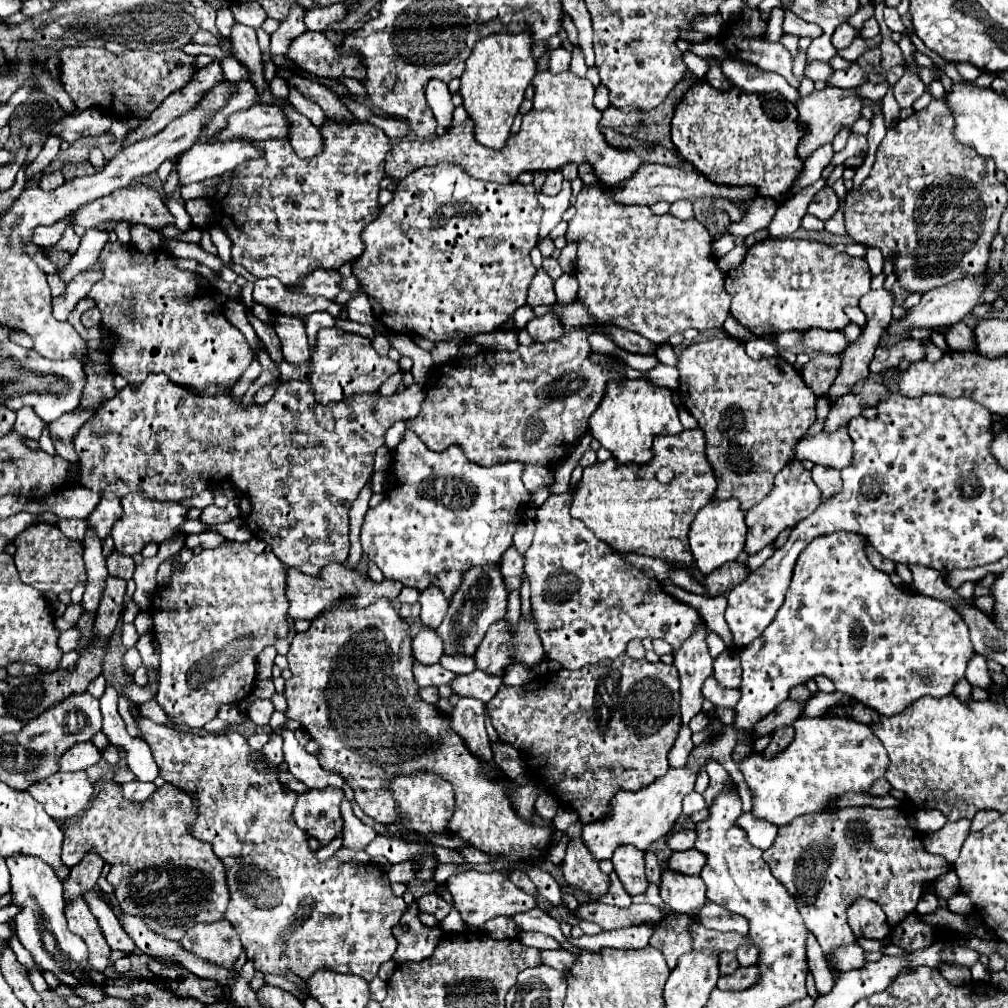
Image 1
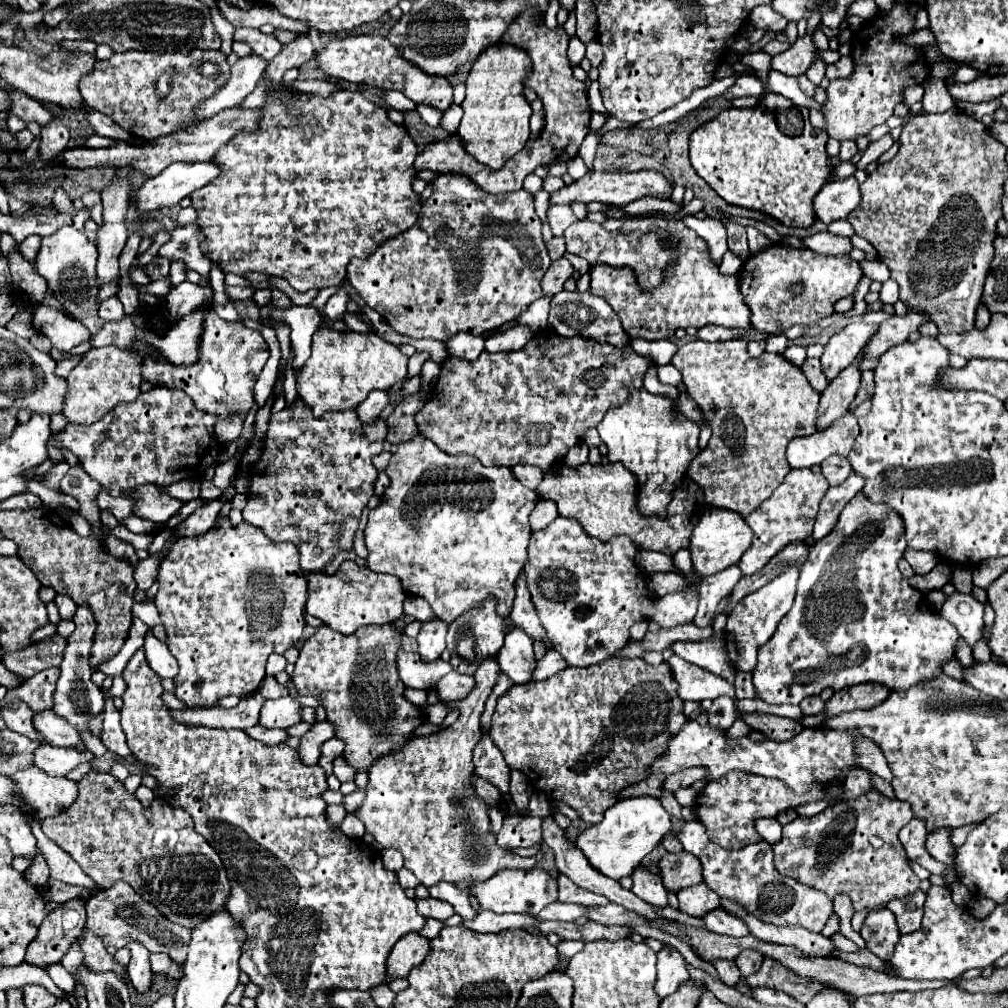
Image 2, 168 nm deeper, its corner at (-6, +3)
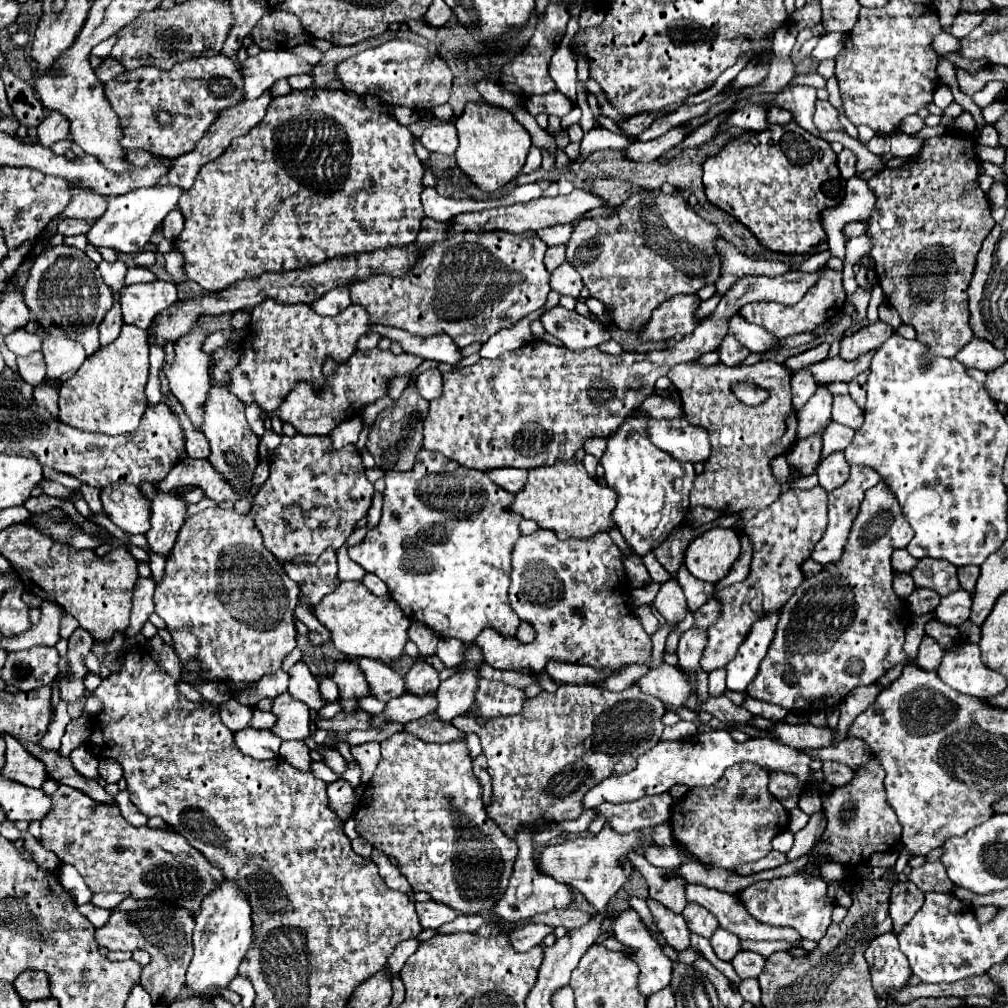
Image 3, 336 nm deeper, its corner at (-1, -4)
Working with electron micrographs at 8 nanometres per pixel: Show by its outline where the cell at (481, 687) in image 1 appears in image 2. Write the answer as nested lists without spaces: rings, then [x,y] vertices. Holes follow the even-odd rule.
[[[450,671],[446,677],[442,677],[432,687],[432,691],[436,691],[438,701],[452,703],[452,701],[460,701],[462,697],[466,697],[466,693],[470,693],[472,687],[474,687],[474,679],[472,677],[462,677],[460,673]]]

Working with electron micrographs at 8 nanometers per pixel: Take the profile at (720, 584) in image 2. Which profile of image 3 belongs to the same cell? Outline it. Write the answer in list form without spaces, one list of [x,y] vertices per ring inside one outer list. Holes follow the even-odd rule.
[[[741,534],[741,554],[739,554],[737,562],[731,566],[731,572],[715,584],[715,592],[721,592],[721,588],[733,586],[733,584],[745,580],[749,574],[749,564],[751,564],[751,542],[747,540],[745,534]]]

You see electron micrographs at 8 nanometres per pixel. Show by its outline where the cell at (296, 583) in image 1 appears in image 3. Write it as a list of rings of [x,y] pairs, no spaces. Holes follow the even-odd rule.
[[[341,582],[331,594],[323,596],[313,614],[331,632],[331,640],[337,650],[349,658],[369,656],[383,662],[391,662],[401,656],[407,642],[407,628],[411,624],[391,596],[375,596],[363,586],[363,582]]]

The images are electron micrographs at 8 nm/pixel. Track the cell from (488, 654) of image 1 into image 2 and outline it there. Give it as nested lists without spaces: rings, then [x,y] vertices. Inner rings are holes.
[[[490,657],[474,673],[476,685],[464,699],[458,701],[460,717],[448,729],[436,731],[430,737],[414,737],[414,741],[408,741],[400,749],[390,751],[368,769],[366,799],[356,809],[356,817],[366,825],[366,833],[370,833],[382,847],[398,849],[404,855],[404,867],[412,871],[426,887],[432,887],[438,881],[448,881],[466,891],[474,883],[486,881],[502,869],[530,869],[540,861],[540,855],[520,857],[514,855],[512,849],[498,847],[496,835],[492,835],[490,831],[488,805],[472,791],[472,779],[476,775],[472,751],[480,741],[480,717],[484,711],[484,703],[492,693],[496,677],[498,663],[494,657]]]

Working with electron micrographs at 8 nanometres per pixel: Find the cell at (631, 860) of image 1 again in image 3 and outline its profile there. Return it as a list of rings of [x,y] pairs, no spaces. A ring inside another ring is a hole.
[[[647,898],[647,906],[653,914],[653,920],[655,920],[659,932],[667,940],[667,944],[673,946],[677,952],[687,950],[689,948],[689,928],[685,924],[683,916],[669,912],[669,908],[661,908],[661,904],[657,904],[657,900]]]

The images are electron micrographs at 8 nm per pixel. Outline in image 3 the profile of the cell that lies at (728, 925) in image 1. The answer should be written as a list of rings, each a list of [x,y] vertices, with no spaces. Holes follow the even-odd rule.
[[[717,928],[717,932],[711,936],[711,946],[721,960],[731,962],[733,956],[741,950],[741,940],[737,936],[733,936],[731,932]]]

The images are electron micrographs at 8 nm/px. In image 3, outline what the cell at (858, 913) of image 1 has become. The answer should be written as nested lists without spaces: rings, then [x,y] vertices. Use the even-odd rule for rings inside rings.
[[[893,932],[875,936],[865,950],[865,960],[871,964],[871,980],[879,998],[887,998],[891,988],[907,986],[911,968],[905,954],[899,950],[899,942]]]

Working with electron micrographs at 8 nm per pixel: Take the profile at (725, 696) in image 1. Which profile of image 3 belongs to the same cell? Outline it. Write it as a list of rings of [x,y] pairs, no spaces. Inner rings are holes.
[[[659,664],[657,668],[649,670],[641,680],[639,688],[673,708],[683,708],[685,700],[691,696],[691,682],[677,666]]]

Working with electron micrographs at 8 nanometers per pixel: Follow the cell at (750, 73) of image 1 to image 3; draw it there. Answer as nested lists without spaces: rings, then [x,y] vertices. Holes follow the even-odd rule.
[[[685,124],[671,128],[669,132],[665,132],[663,136],[649,140],[649,142],[639,142],[639,144],[631,144],[627,148],[627,156],[631,156],[637,162],[651,162],[657,160],[659,156],[663,156],[665,152],[673,150],[675,146],[679,146],[691,132],[687,130]]]

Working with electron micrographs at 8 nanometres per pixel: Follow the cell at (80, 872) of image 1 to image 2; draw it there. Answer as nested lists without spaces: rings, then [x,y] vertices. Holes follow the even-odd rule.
[[[72,899],[60,909],[54,909],[42,923],[38,937],[28,945],[26,963],[46,969],[60,963],[70,945],[80,937],[86,923],[84,899]]]

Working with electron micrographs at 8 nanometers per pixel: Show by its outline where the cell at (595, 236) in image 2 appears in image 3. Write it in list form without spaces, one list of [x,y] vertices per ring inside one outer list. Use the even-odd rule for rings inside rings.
[[[675,190],[671,196],[665,196],[665,194],[659,194],[659,192],[639,192],[639,194],[633,194],[629,200],[625,200],[619,208],[619,212],[615,216],[609,216],[609,218],[583,218],[575,230],[573,230],[573,236],[571,240],[567,242],[567,262],[581,274],[583,278],[583,284],[589,288],[591,296],[601,300],[603,304],[607,304],[611,310],[613,310],[613,324],[617,324],[619,328],[623,330],[639,330],[649,318],[651,318],[651,310],[657,308],[663,300],[675,296],[675,294],[693,294],[697,292],[701,286],[705,284],[715,284],[715,280],[719,278],[719,270],[721,270],[721,264],[719,264],[719,256],[713,248],[713,238],[719,236],[719,230],[715,224],[703,220],[701,216],[697,216],[689,206],[687,206],[687,200],[683,198],[681,190]]]

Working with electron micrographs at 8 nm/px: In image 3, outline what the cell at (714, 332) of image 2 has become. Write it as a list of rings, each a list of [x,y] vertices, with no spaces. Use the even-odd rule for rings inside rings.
[[[787,272],[777,278],[767,276],[743,276],[737,280],[729,292],[721,298],[715,311],[701,322],[691,334],[667,350],[655,352],[623,352],[611,356],[599,348],[589,348],[581,352],[569,352],[563,346],[549,344],[543,340],[533,340],[523,344],[513,352],[505,352],[495,360],[481,358],[475,366],[457,368],[443,374],[443,394],[431,402],[425,428],[423,428],[423,448],[441,452],[443,456],[481,472],[495,468],[525,468],[533,470],[545,464],[555,464],[557,460],[571,460],[573,454],[583,446],[585,438],[601,436],[607,438],[613,434],[619,424],[631,414],[655,388],[655,380],[665,376],[675,364],[697,360],[699,356],[719,348],[723,336],[728,332],[728,320],[737,314],[749,302],[779,302],[779,304],[797,304],[805,292],[815,284],[815,274]]]

